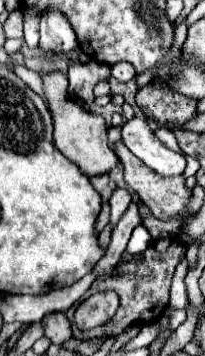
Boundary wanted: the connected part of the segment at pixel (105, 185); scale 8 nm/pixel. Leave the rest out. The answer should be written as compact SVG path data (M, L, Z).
M100 174L100 176L94 176L94 178L90 178L90 180L92 180L92 186L100 192L102 200L108 200L110 194L114 192L114 188L116 188L116 184L108 178L108 174Z

